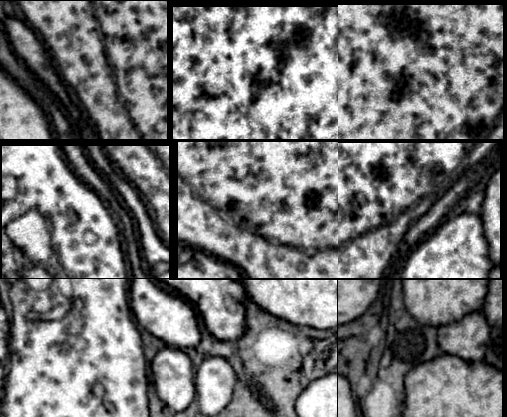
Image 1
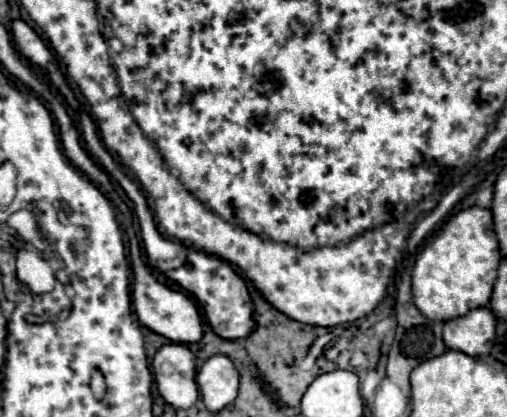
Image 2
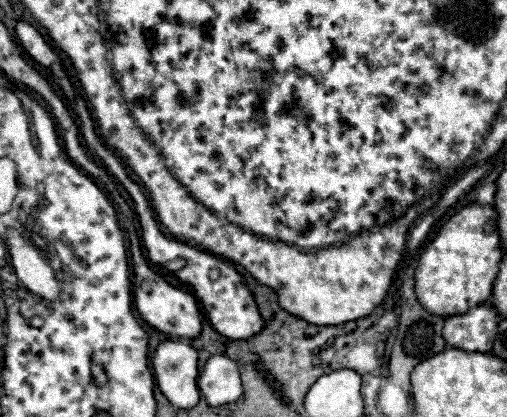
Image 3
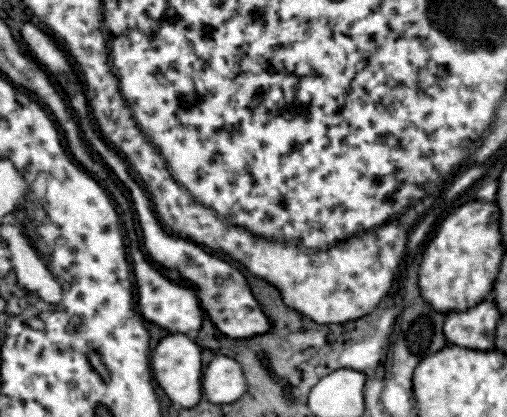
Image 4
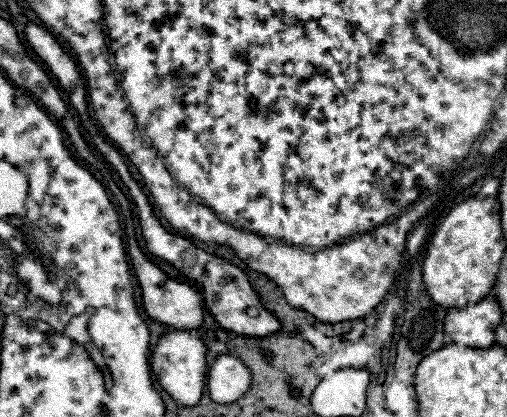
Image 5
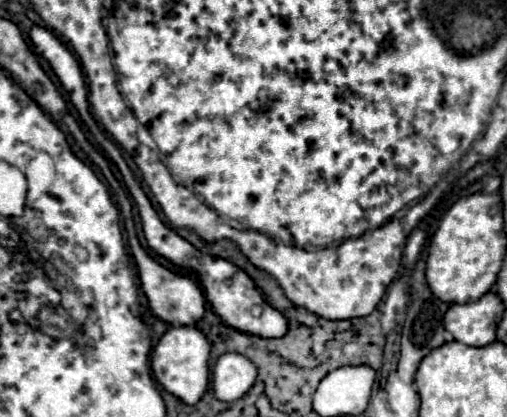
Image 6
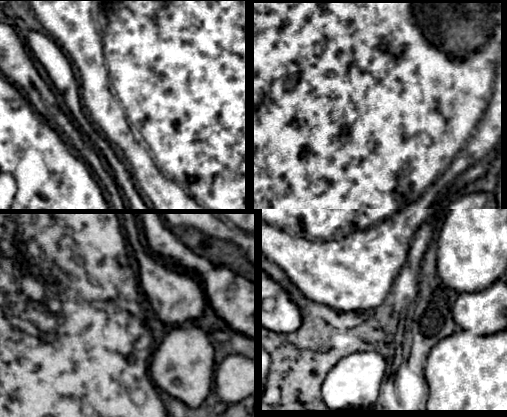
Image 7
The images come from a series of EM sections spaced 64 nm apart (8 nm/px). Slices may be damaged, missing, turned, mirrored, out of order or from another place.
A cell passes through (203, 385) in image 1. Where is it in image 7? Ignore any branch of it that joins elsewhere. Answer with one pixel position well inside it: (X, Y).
(237, 378)

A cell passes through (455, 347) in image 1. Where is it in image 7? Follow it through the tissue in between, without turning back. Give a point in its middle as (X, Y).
(484, 313)

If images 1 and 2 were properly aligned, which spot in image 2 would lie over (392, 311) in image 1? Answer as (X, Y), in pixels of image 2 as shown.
(397, 309)

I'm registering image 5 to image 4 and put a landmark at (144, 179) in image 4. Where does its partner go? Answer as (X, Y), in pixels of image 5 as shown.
(144, 179)

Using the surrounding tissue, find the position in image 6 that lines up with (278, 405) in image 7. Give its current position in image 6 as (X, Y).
(270, 413)

